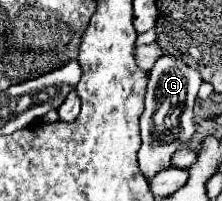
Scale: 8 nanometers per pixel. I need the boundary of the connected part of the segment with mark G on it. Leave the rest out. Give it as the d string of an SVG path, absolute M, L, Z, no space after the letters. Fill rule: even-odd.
M161 55L155 65L147 71L147 91L145 91L145 111L141 115L141 149L139 167L147 179L169 167L171 155L191 139L195 133L193 107L197 101L201 75L181 63L171 55Z

